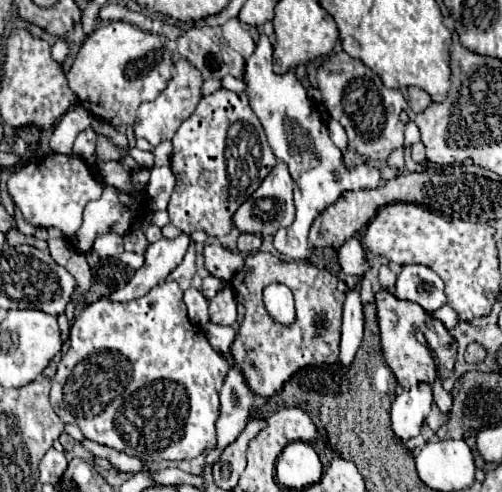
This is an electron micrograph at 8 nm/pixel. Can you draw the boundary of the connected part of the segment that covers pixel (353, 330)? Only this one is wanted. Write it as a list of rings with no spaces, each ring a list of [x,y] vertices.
[[[361,287],[347,289],[343,305],[343,331],[341,331],[341,353],[339,363],[349,365],[363,339],[363,309],[361,309]]]

